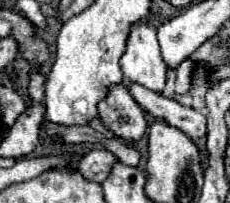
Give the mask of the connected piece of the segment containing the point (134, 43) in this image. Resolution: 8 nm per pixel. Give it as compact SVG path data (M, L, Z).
M137 22L131 26L127 48L119 64L121 64L123 76L129 82L141 84L155 92L161 92L165 88L167 64L161 58L153 26L147 26L143 22Z

